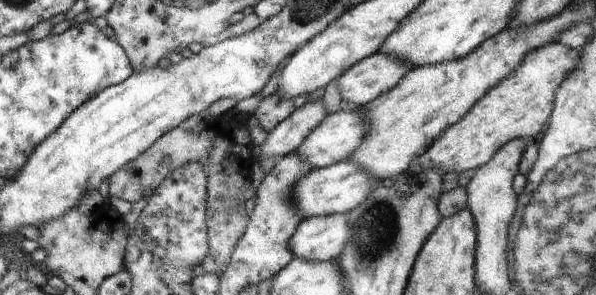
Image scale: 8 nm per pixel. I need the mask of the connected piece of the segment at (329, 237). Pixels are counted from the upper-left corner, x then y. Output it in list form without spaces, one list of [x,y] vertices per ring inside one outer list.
[[[347,213],[306,218],[291,236],[291,252],[301,260],[333,262],[350,237]]]

